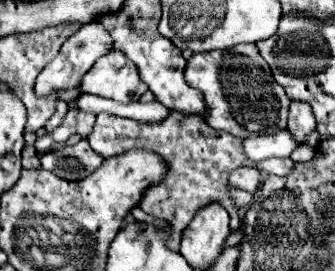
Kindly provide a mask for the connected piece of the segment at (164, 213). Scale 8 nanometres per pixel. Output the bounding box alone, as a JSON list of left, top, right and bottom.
[88,111,294,251]

